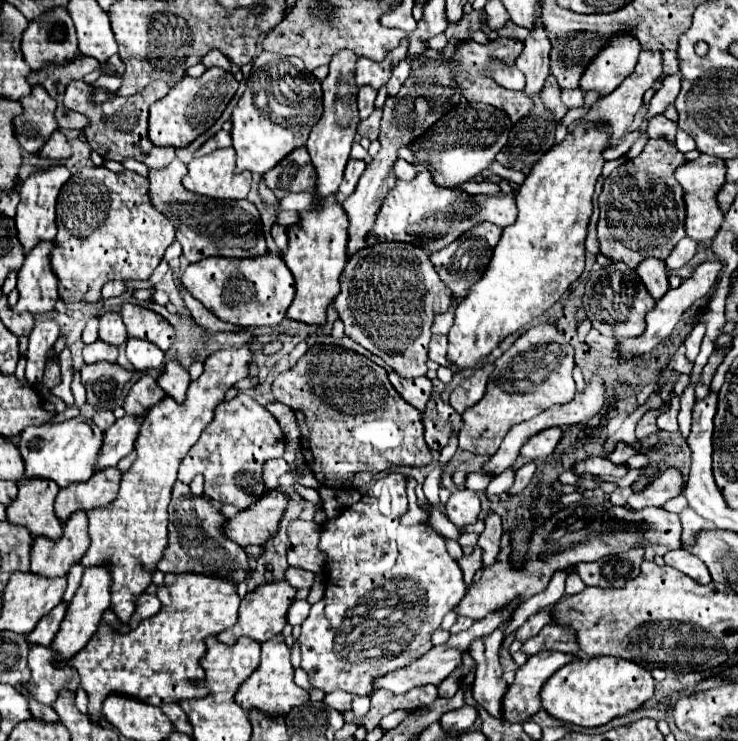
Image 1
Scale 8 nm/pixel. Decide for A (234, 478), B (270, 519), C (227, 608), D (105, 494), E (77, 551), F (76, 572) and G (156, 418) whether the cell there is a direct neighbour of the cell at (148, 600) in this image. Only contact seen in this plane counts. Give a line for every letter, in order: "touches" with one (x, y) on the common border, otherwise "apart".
A: apart
B: apart
C: touches (151, 615)
D: apart
E: apart
F: apart
G: touches (134, 605)

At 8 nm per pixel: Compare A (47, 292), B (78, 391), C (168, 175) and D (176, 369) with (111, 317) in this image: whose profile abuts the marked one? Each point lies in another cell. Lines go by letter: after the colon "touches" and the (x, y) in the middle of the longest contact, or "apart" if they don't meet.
A: apart
B: apart
C: apart
D: apart

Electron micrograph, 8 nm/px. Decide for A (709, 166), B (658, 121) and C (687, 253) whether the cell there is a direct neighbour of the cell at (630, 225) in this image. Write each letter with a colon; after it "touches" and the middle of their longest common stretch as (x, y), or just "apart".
A: touches (682, 196)
B: touches (662, 138)
C: touches (672, 248)

